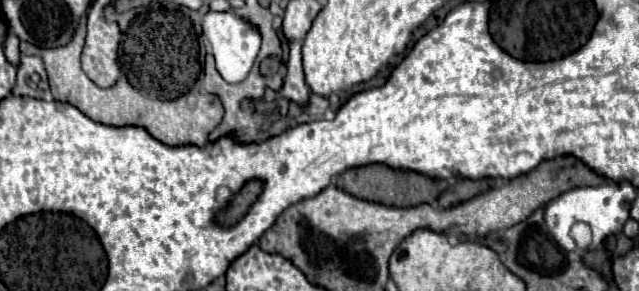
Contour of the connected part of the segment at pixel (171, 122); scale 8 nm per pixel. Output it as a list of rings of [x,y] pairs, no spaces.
[[[82,18],[72,42],[62,48],[42,50],[36,46],[28,46],[28,54],[42,56],[46,72],[48,72],[50,92],[56,100],[76,106],[80,112],[84,112],[88,118],[92,118],[94,122],[100,122],[100,124],[142,126],[156,140],[160,140],[162,144],[168,144],[168,146],[192,144],[192,146],[202,148],[208,144],[208,134],[222,122],[222,116],[224,116],[224,108],[222,108],[222,102],[218,96],[202,94],[198,90],[198,86],[194,84],[190,88],[190,92],[186,92],[184,96],[178,96],[172,102],[152,100],[152,98],[146,98],[146,94],[140,92],[138,88],[132,88],[124,70],[122,70],[122,76],[114,88],[98,88],[94,82],[90,82],[90,78],[80,68],[80,52],[84,46],[84,36],[86,36],[86,18]]]

